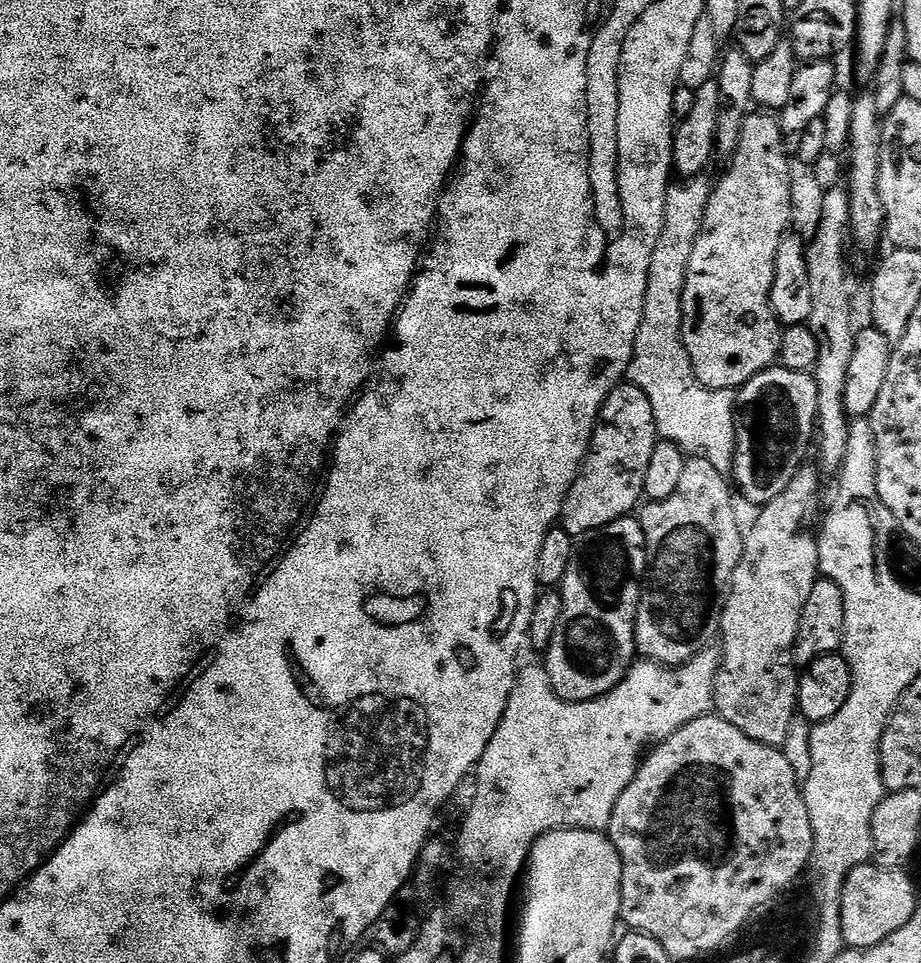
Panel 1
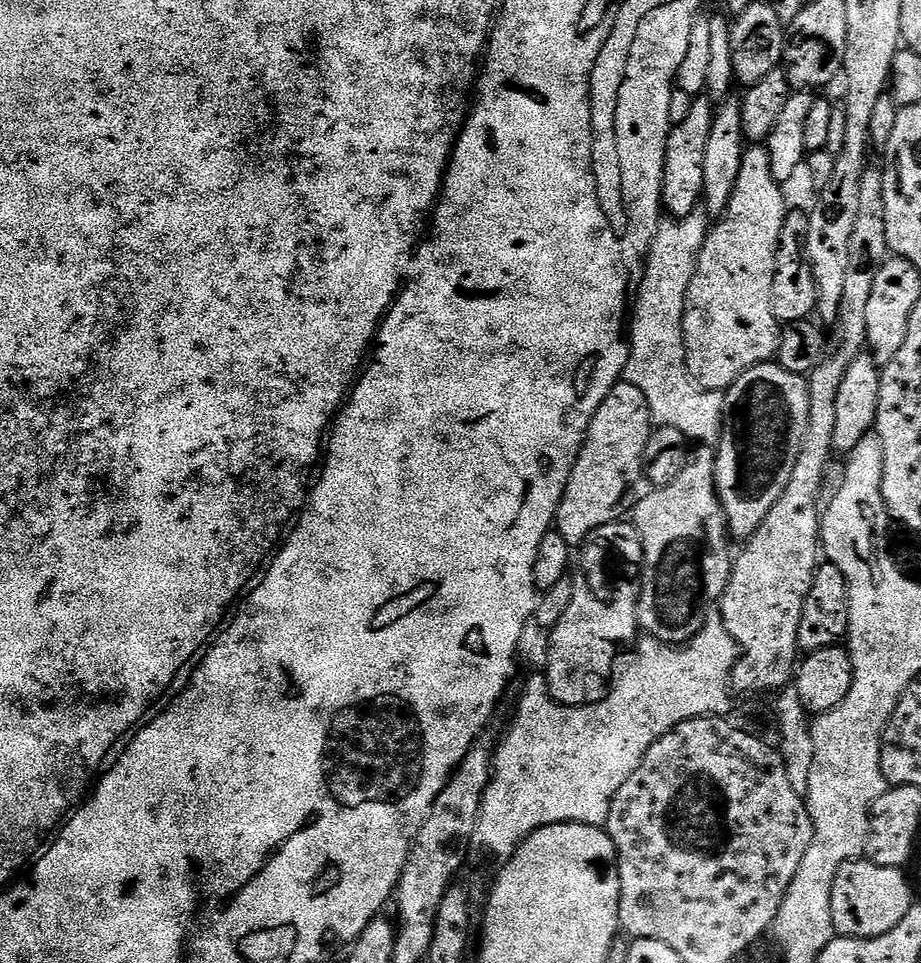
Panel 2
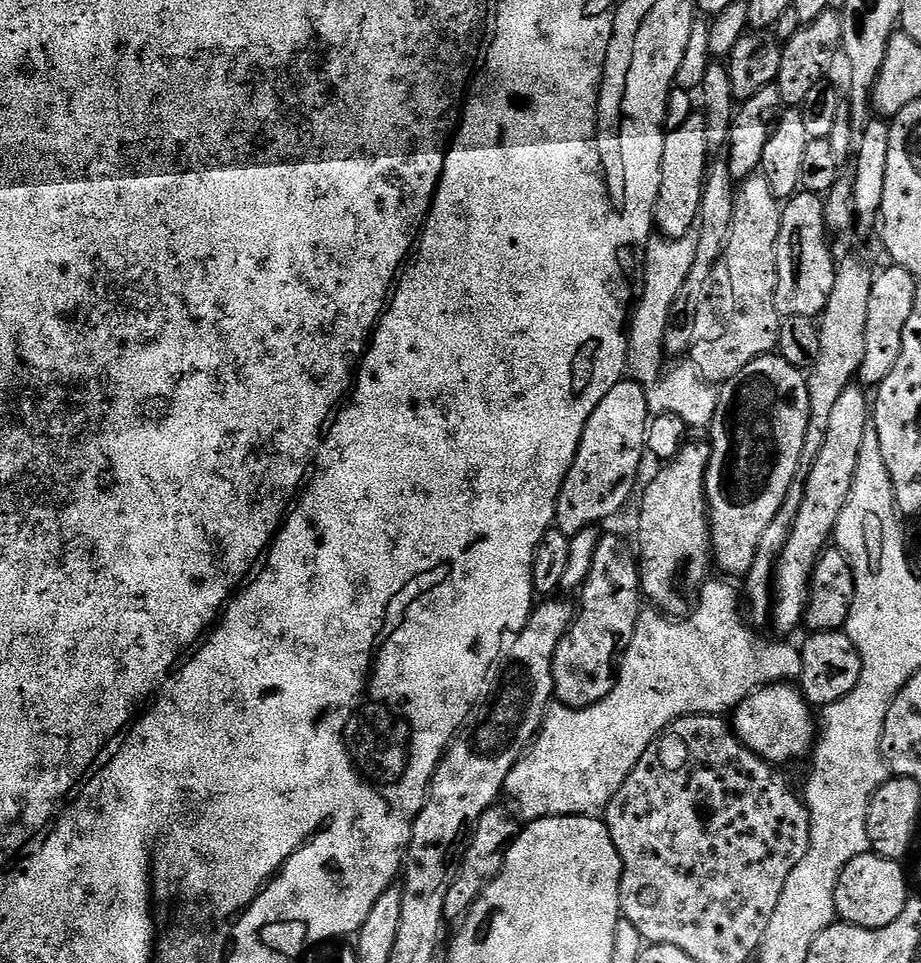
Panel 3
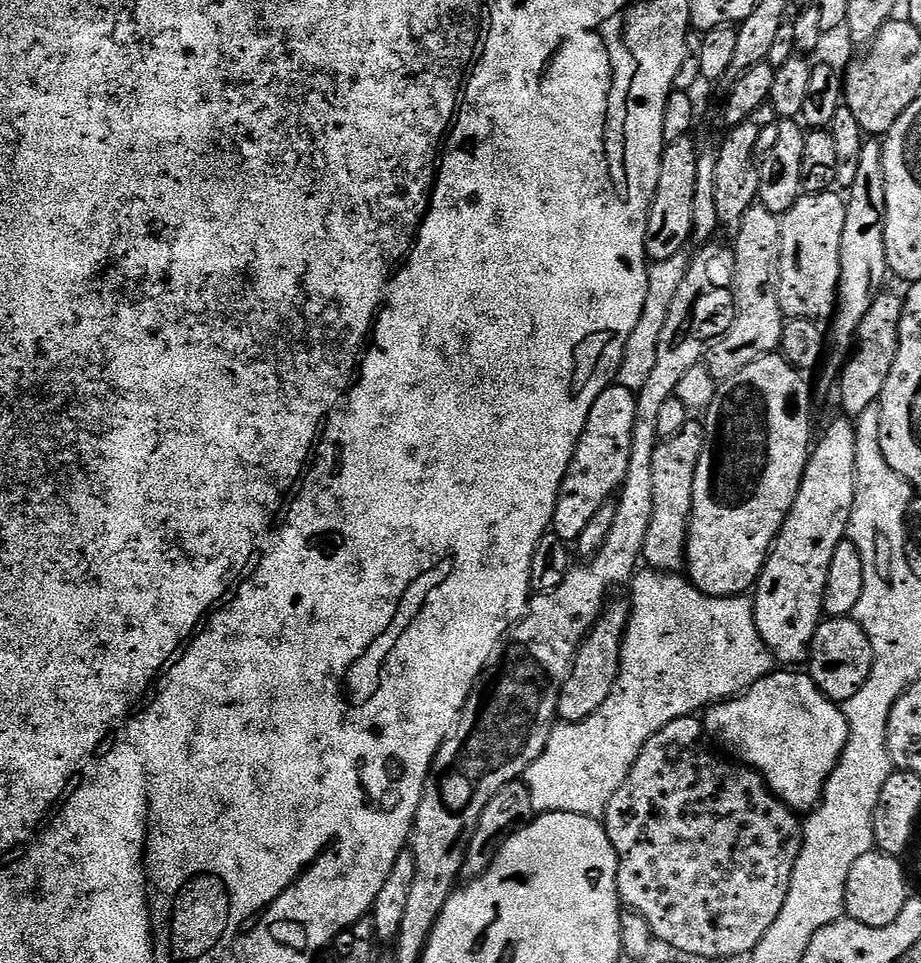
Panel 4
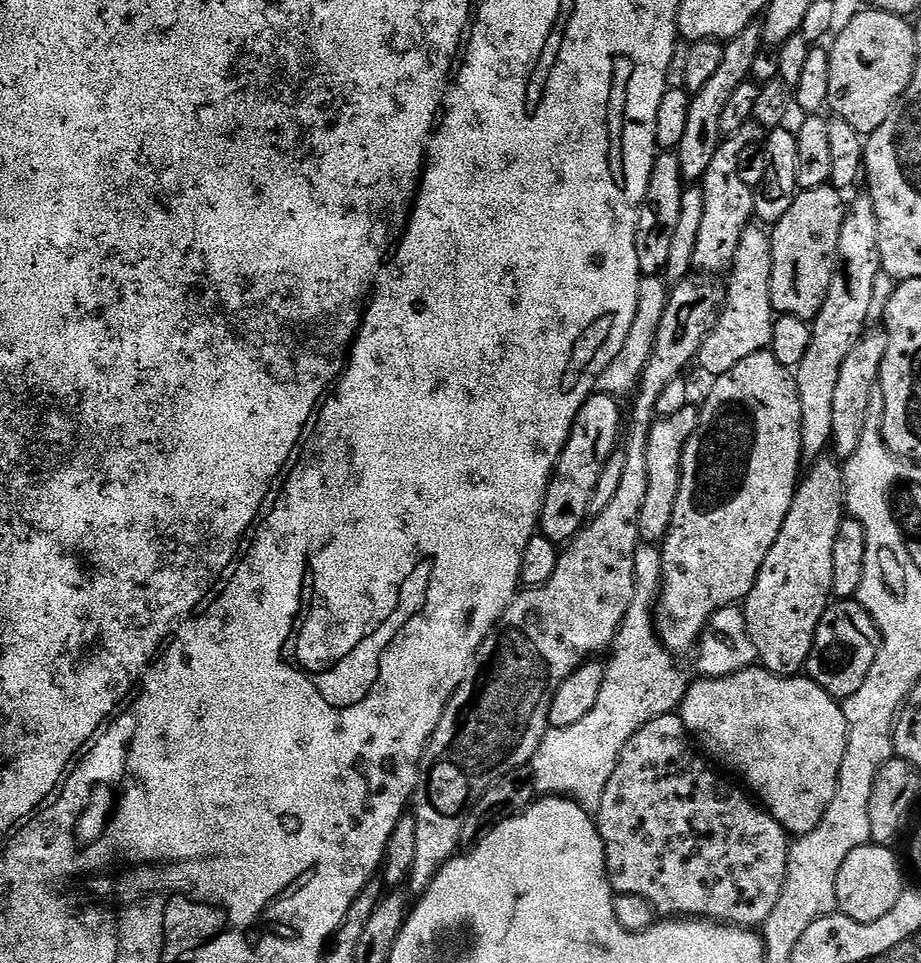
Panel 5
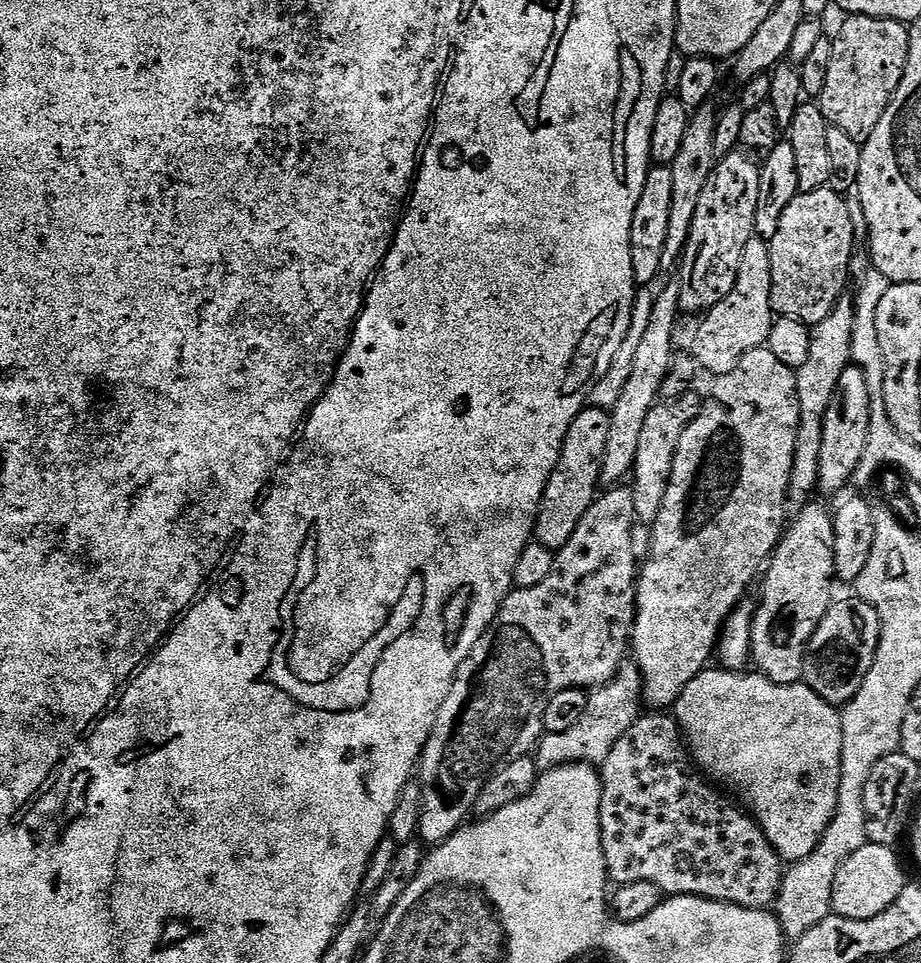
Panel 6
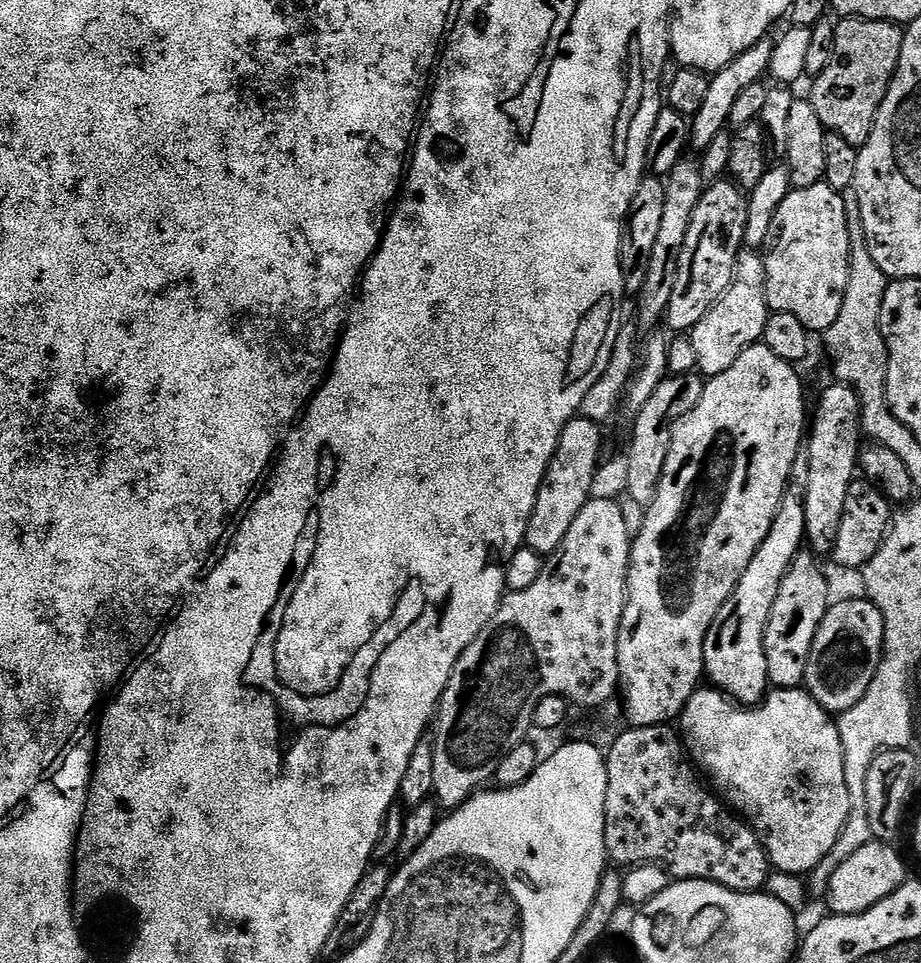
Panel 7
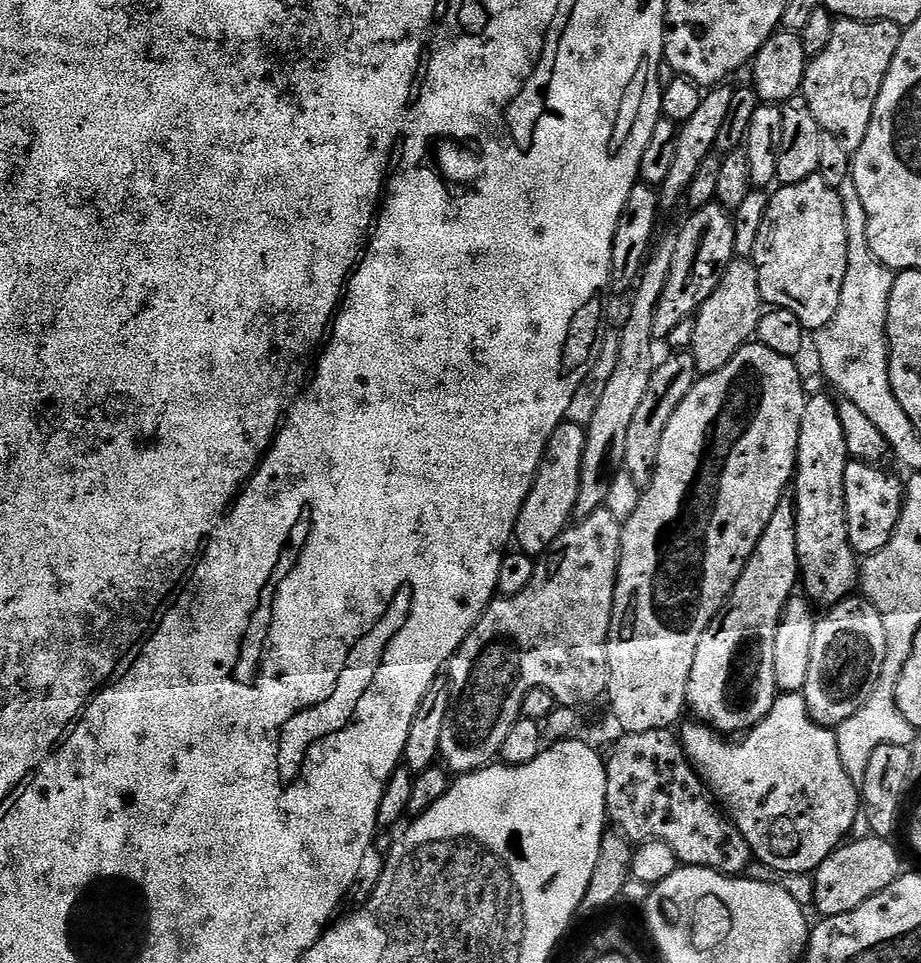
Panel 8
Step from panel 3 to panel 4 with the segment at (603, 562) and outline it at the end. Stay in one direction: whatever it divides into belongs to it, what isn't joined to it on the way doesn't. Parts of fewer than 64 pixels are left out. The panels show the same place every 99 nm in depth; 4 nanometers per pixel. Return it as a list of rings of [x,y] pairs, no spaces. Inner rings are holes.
[[[616,604],[611,608],[612,605],[597,620],[591,632],[585,636],[560,691],[560,697],[556,703],[556,714],[565,724],[577,724],[590,718],[590,714],[594,714],[594,710],[598,710],[598,706],[602,706],[602,702],[606,702],[606,698],[610,696],[612,684],[616,680],[613,654],[619,653],[620,650],[624,627],[628,625],[629,605]],[[608,652],[612,652],[612,656]]]

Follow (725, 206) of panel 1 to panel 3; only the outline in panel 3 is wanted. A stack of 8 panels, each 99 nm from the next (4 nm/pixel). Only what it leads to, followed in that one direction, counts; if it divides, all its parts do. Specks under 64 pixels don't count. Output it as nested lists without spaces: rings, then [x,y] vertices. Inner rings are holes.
[[[762,174],[739,181],[734,206],[734,222],[730,238],[724,247],[723,267],[728,267],[727,287],[740,307],[740,317],[721,336],[713,340],[701,338],[691,345],[691,367],[713,386],[725,384],[741,372],[752,360],[767,356],[776,348],[781,315],[776,311],[776,243],[780,229],[781,201],[774,198],[770,184]]]

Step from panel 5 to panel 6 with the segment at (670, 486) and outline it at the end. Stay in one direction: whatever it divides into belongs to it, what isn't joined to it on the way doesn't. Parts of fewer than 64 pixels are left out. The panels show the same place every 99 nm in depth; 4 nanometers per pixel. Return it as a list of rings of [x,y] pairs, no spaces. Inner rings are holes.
[[[690,390],[678,398],[659,399],[656,405],[646,414],[642,434],[638,441],[638,456],[630,473],[630,487],[634,494],[634,514],[641,524],[652,525],[662,510],[662,498],[666,498],[666,486],[670,482],[670,470],[674,470],[674,454],[678,442],[700,413],[702,396],[696,390]]]

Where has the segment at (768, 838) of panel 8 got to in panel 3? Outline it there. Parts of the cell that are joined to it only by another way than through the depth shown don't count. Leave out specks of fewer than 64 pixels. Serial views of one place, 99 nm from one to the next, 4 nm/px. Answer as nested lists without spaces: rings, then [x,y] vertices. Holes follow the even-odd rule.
[[[788,682],[766,684],[748,693],[748,697],[734,709],[730,724],[751,752],[773,766],[781,766],[791,760],[800,760],[804,755],[807,757],[813,751],[818,739],[818,724],[815,719],[812,721],[811,711],[813,709],[799,687]]]

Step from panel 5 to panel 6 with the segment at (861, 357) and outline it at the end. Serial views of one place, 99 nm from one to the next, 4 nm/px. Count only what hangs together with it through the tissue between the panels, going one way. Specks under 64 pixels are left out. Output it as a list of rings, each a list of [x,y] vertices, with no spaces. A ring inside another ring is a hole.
[[[849,366],[846,370],[842,370],[842,378],[834,390],[834,398],[830,398],[830,408],[826,410],[826,418],[822,422],[822,454],[818,454],[818,488],[821,493],[824,491],[826,495],[832,496],[853,483],[853,476],[866,450],[870,420],[870,393],[869,387],[866,386],[866,374],[861,368]]]

